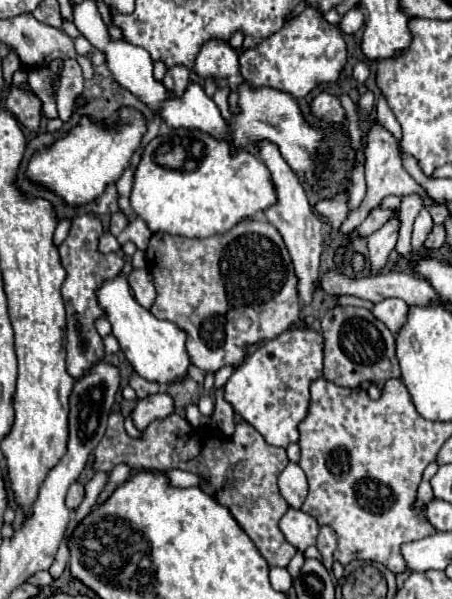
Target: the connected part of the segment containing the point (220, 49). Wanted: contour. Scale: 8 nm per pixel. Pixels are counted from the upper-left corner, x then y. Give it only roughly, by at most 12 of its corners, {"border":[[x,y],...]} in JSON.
{"border":[[208,39],[194,63],[198,77],[228,83],[230,111],[244,81],[238,53],[224,39]]}

